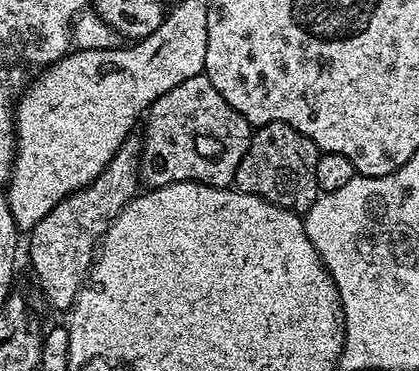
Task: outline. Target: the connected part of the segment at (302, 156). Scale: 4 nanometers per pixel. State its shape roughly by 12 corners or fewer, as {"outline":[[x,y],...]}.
{"outline":[[297,128],[252,133],[234,189],[306,215],[318,150]]}

